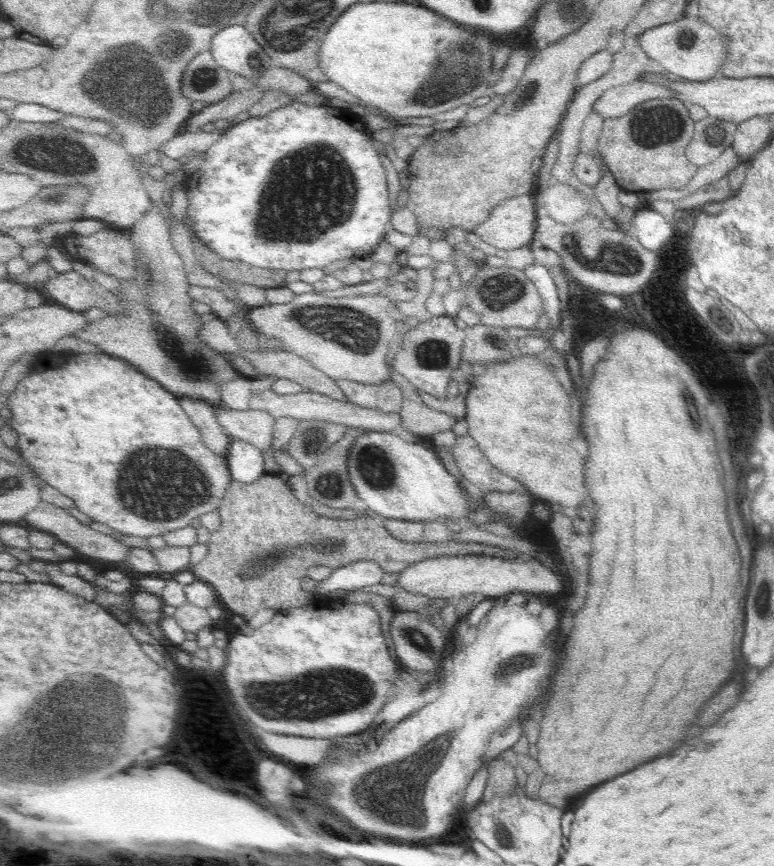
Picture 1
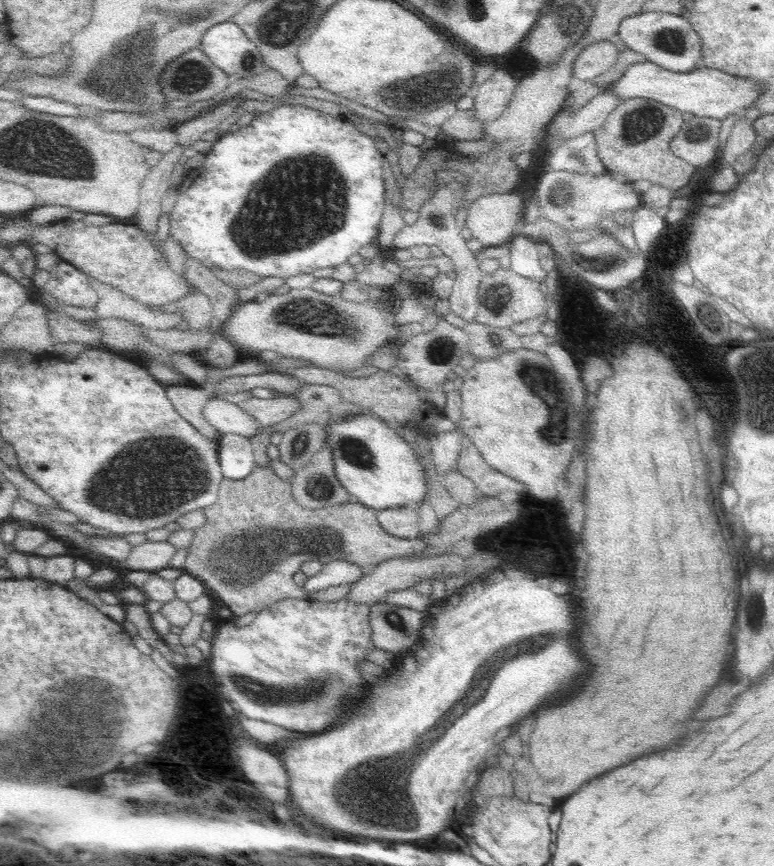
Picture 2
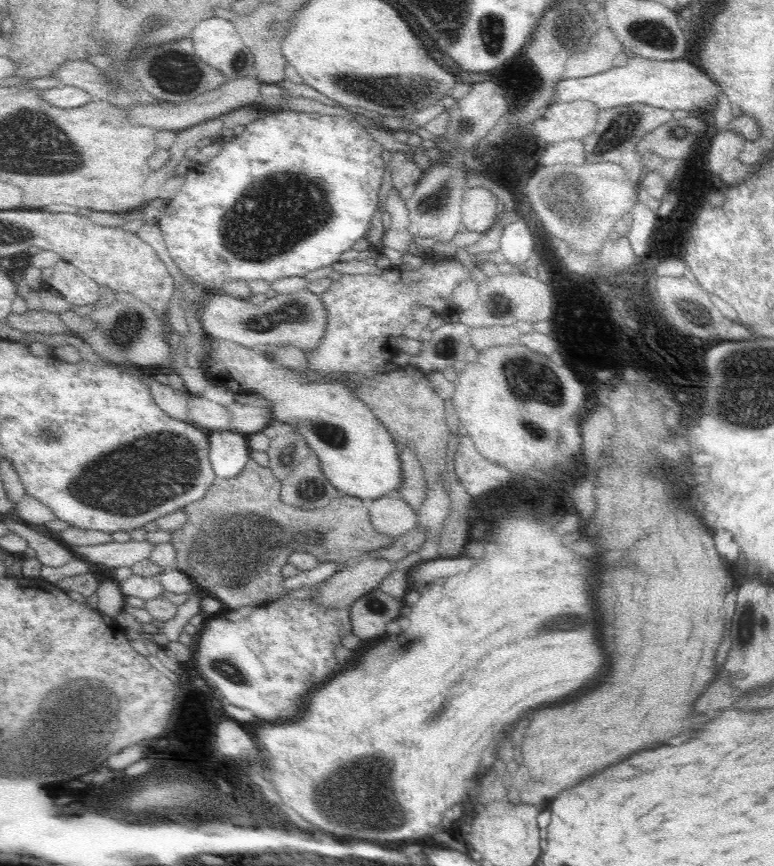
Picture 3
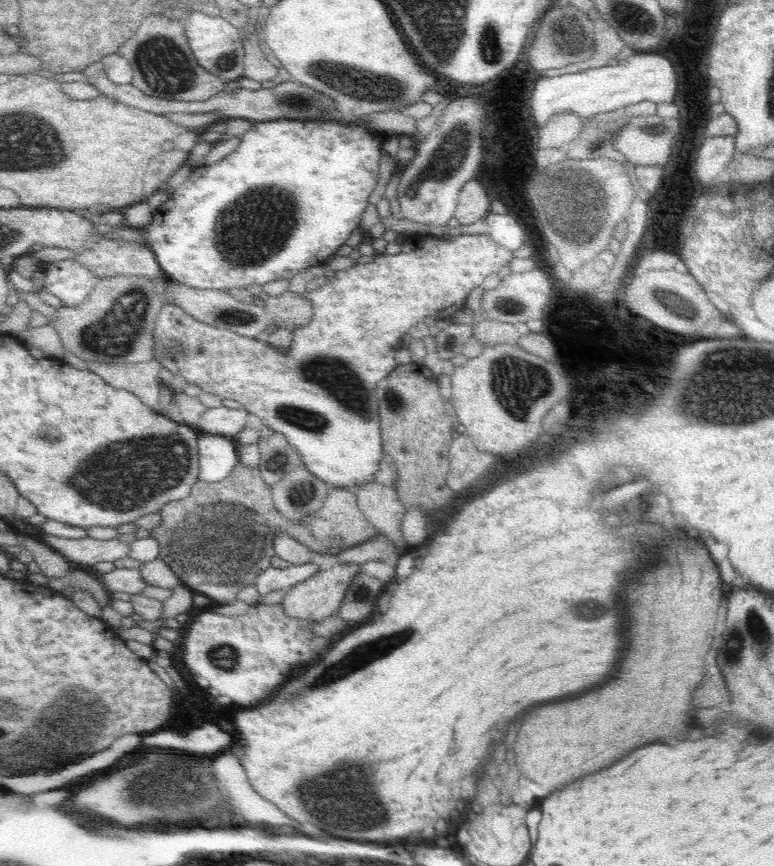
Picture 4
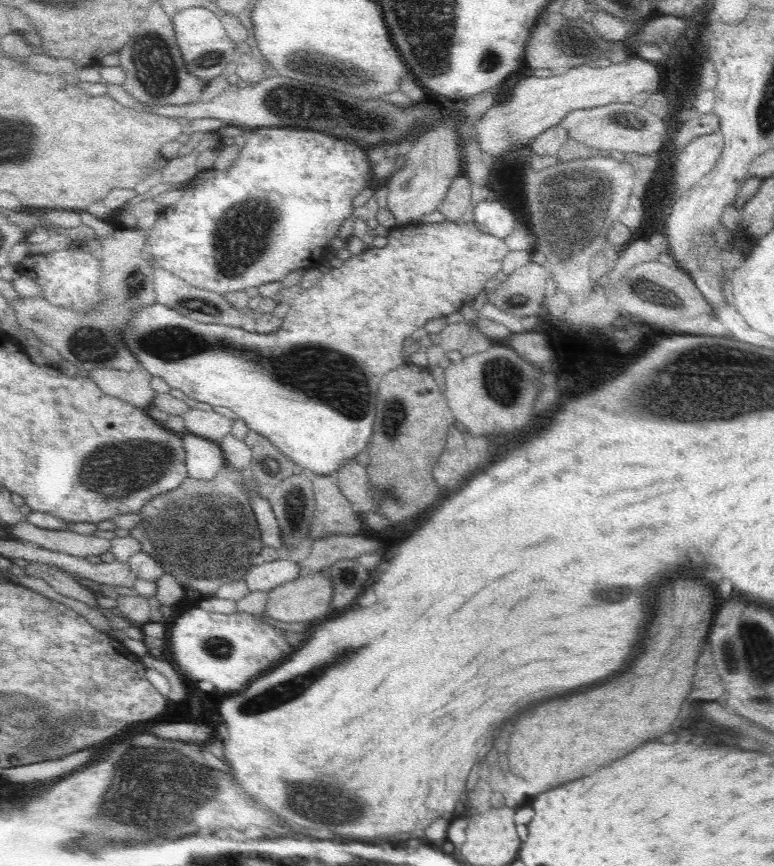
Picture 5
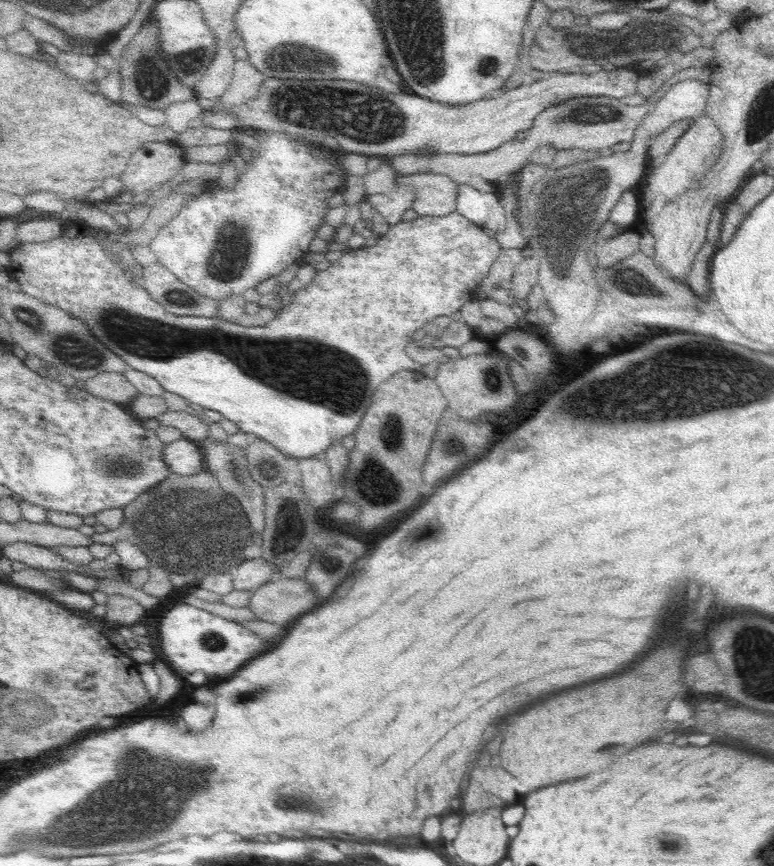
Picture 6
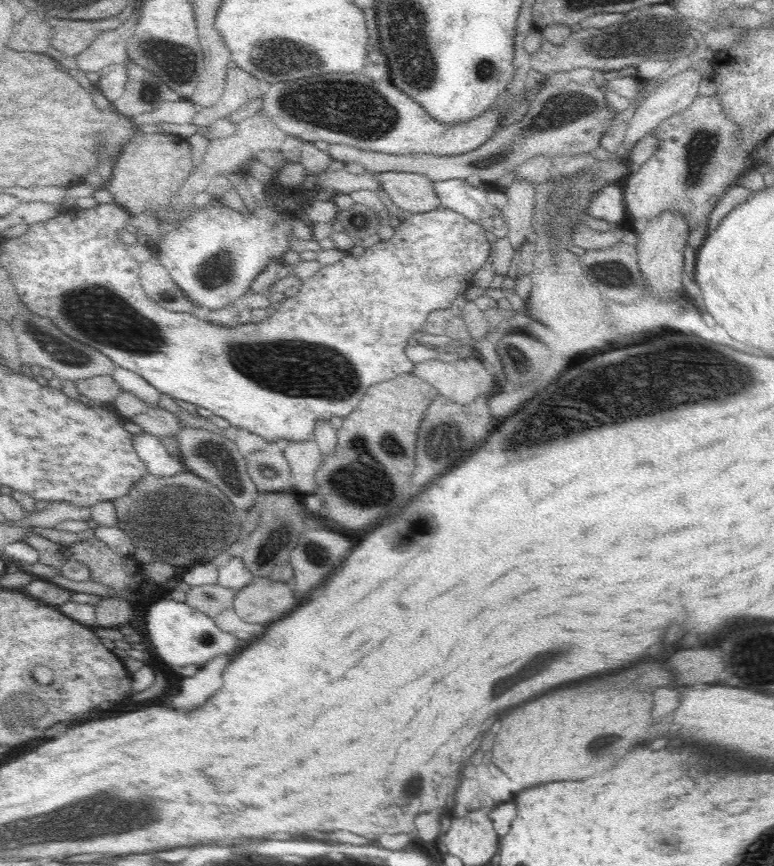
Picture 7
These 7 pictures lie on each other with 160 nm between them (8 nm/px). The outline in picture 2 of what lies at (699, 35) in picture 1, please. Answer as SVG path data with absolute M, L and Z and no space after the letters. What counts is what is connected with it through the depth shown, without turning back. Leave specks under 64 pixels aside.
M640 12L625 17L618 27L617 38L620 38L629 51L642 54L646 61L672 72L690 72L701 63L702 41L687 20L680 15Z

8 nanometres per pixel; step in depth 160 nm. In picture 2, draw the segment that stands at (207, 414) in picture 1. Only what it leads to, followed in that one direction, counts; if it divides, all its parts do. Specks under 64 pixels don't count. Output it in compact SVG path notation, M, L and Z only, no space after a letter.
M192 384L172 385L164 387L164 391L176 413L196 427L201 435L215 442L220 438L221 433L204 419L200 411L205 402L214 396L214 386L204 390L203 387Z

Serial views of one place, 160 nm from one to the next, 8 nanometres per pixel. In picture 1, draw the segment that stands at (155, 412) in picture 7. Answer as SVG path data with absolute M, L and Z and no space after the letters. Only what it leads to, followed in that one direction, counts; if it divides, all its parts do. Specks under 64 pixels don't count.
M272 389L257 394L252 393L249 398L248 408L266 411L274 417L274 420L280 417L292 417L299 421L323 420L334 424L342 424L349 428L364 429L365 431L397 432L400 430L399 413L385 413L378 409L364 408L348 400L339 401L310 390L285 395L277 394Z

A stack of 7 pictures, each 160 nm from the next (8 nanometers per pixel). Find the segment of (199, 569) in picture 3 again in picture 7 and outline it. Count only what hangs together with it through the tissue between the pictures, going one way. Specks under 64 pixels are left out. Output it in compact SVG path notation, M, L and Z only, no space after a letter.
M188 470L164 478L145 475L130 487L124 497L110 500L116 509L117 528L128 535L135 546L150 550L156 559L185 568L207 561L216 566L225 565L230 558L225 551L244 536L240 523L246 520L246 510L238 510L216 486Z

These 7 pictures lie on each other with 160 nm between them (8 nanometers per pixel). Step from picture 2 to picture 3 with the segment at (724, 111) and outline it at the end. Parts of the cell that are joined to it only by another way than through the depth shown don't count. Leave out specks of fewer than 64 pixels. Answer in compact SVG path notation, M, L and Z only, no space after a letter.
M640 56L629 58L624 66L582 78L568 78L554 84L554 102L590 101L598 110L631 104L645 104L669 111L714 110L721 95L716 81L686 60L656 61Z

